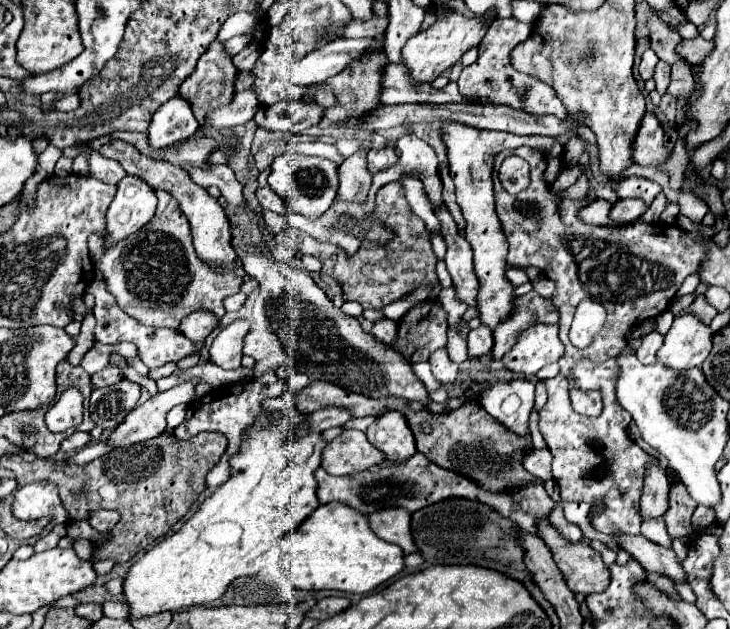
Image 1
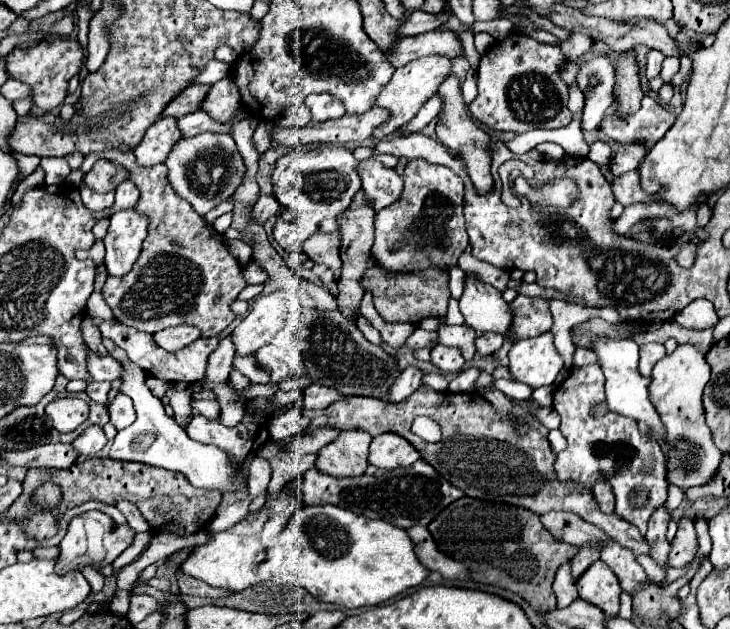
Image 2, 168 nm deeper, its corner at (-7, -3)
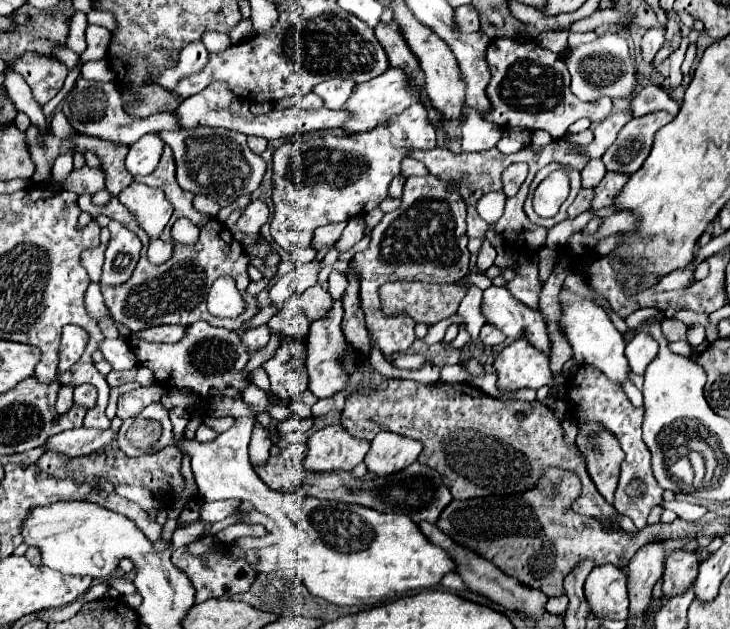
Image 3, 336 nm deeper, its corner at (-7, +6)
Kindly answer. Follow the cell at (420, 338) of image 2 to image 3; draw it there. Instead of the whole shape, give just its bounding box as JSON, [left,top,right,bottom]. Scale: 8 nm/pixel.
[424,315,464,345]

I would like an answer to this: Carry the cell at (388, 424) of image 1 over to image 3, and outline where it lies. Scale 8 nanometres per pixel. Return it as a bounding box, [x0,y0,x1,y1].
[364,431,424,477]

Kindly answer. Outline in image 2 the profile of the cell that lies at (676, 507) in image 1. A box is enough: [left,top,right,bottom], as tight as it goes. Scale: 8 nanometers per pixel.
[668,516,698,568]

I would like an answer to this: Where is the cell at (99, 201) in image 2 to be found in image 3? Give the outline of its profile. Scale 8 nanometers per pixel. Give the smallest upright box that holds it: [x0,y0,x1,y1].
[80,145,260,333]

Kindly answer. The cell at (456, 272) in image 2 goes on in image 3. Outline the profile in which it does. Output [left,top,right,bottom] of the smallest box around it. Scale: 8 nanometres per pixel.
[458,287,486,341]

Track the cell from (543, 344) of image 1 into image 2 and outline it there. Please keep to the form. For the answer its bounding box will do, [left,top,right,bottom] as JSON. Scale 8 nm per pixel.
[508,332,564,388]

